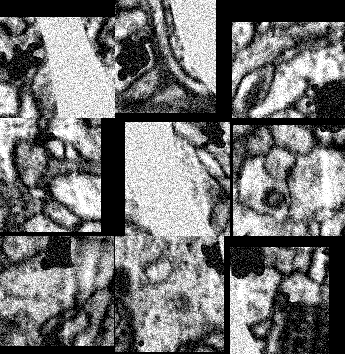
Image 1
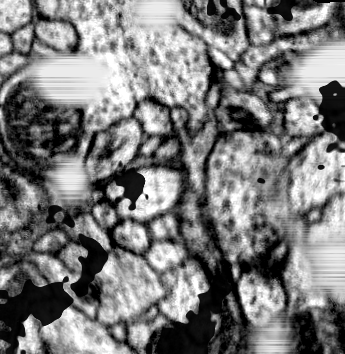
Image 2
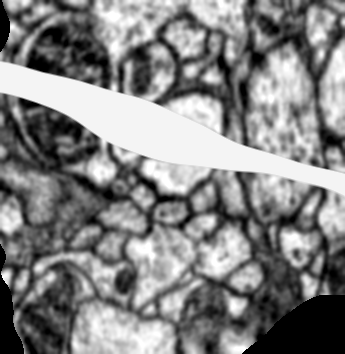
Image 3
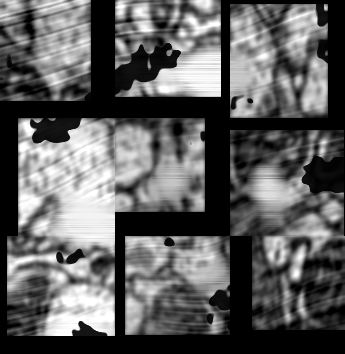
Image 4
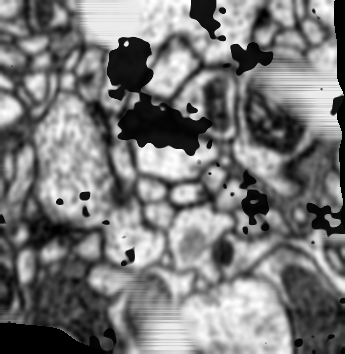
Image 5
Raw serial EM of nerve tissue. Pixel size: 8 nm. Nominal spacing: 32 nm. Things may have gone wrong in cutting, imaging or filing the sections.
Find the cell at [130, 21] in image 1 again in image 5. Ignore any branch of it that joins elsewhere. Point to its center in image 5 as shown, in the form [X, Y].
[160, 215]

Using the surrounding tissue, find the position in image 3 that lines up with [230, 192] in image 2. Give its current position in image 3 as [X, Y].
[267, 129]

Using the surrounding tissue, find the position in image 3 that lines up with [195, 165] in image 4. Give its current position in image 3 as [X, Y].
[258, 131]

